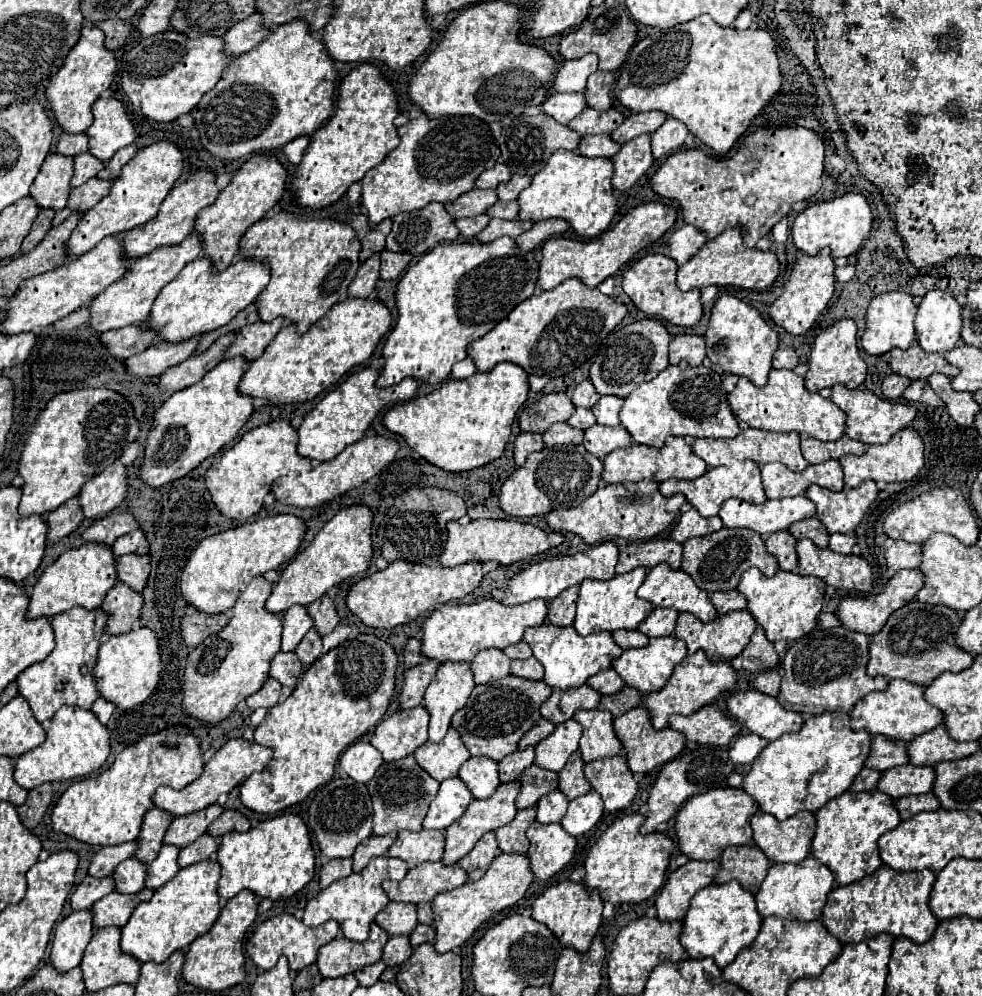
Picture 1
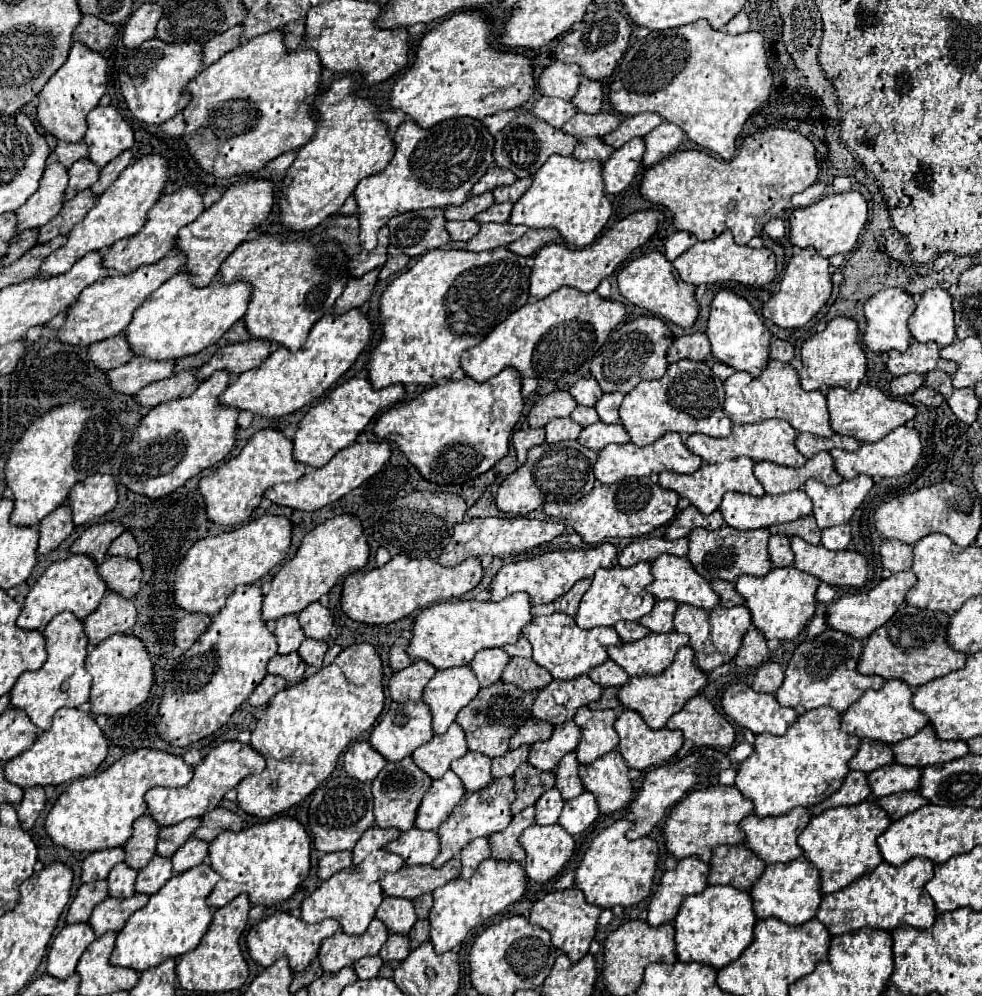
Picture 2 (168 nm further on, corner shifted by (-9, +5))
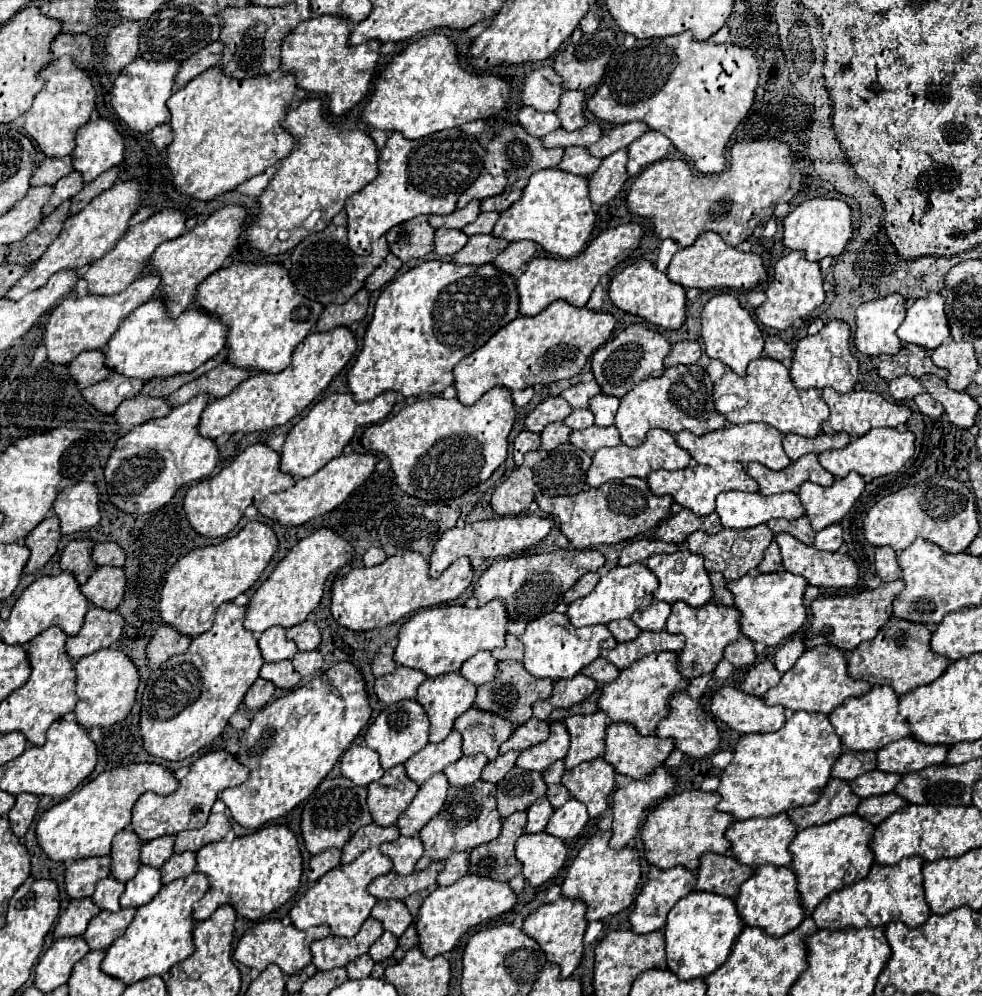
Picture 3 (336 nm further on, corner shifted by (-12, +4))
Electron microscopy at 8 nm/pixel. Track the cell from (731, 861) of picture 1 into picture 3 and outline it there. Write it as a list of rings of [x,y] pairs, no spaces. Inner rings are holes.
[[[706,853],[700,857],[698,891],[712,891],[728,897],[738,897],[740,885],[754,875],[754,869],[742,865],[732,855]]]

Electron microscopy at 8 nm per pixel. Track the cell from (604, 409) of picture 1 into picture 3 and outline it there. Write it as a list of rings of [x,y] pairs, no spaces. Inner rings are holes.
[[[596,395],[592,401],[590,401],[590,411],[594,413],[596,417],[596,425],[602,425],[602,427],[608,427],[608,425],[614,425],[614,415],[618,411],[618,405],[620,405],[620,399],[618,397],[612,397],[612,395]]]

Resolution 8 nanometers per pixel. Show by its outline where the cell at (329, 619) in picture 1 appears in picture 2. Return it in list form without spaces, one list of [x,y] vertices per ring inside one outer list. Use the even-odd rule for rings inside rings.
[[[315,602],[309,604],[301,614],[299,614],[299,624],[301,630],[305,634],[305,638],[313,638],[313,640],[329,640],[329,632],[333,626],[333,618],[329,608],[325,608],[323,604]]]

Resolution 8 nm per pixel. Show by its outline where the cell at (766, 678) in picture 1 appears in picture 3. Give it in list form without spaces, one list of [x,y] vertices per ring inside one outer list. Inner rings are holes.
[[[760,661],[748,671],[748,675],[746,675],[746,679],[744,679],[740,689],[744,693],[762,697],[768,689],[776,687],[776,683],[780,683],[780,679],[782,679],[782,673],[774,667],[774,663]]]

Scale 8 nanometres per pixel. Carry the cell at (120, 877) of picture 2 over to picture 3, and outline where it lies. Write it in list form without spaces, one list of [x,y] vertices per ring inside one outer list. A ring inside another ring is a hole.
[[[106,877],[102,881],[96,883],[96,891],[92,895],[94,903],[100,907],[100,909],[108,909],[108,911],[120,911],[120,901],[118,897],[124,893],[124,887],[126,883],[124,881],[118,881],[114,877]]]

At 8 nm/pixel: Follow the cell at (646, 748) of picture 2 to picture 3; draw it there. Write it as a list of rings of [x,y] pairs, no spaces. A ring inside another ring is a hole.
[[[610,723],[606,727],[606,753],[604,759],[614,765],[614,769],[622,775],[630,775],[632,779],[642,779],[644,775],[648,775],[650,771],[654,771],[656,767],[660,767],[668,755],[674,751],[674,739],[662,739],[656,735],[638,735],[636,727],[632,727],[630,723]]]

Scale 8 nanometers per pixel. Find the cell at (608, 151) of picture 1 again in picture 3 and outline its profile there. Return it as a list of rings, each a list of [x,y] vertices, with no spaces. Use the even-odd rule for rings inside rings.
[[[568,147],[558,167],[574,175],[588,175],[588,173],[594,173],[596,167],[600,167],[600,163],[602,159],[592,157],[592,153],[586,151],[586,147]]]

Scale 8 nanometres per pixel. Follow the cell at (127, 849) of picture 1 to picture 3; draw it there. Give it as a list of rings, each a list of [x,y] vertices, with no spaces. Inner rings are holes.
[[[88,857],[74,861],[66,869],[66,893],[70,899],[90,897],[96,889],[96,883],[110,875],[112,859],[110,857]]]

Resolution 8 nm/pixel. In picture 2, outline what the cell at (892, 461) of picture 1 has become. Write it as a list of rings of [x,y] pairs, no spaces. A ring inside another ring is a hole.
[[[899,426],[893,432],[889,432],[885,438],[871,442],[871,444],[861,444],[859,450],[855,452],[845,452],[845,450],[831,450],[829,452],[833,458],[833,466],[839,472],[843,480],[855,478],[857,474],[869,474],[869,476],[903,476],[907,474],[917,460],[921,458],[921,440],[919,434],[913,426]]]

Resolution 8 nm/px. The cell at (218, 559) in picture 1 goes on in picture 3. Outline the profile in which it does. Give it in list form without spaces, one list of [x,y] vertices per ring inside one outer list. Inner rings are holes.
[[[250,521],[238,535],[218,543],[218,545],[208,545],[208,547],[198,547],[192,549],[186,557],[178,559],[172,567],[172,571],[166,577],[166,583],[162,587],[162,595],[160,595],[160,617],[164,623],[176,627],[180,633],[196,637],[204,631],[208,631],[212,627],[216,609],[224,603],[224,601],[232,601],[236,599],[240,593],[244,593],[248,587],[252,587],[256,583],[256,579],[260,577],[260,573],[266,569],[266,565],[270,563],[272,555],[278,551],[278,537],[276,533],[260,521]]]

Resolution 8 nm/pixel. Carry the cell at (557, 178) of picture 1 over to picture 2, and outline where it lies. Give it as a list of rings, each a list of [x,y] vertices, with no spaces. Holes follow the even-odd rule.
[[[553,156],[533,174],[533,184],[521,196],[521,200],[515,202],[509,224],[523,224],[527,228],[555,228],[567,244],[571,244],[575,248],[585,248],[591,242],[595,242],[595,238],[601,234],[603,226],[611,218],[611,212],[613,212],[613,208],[603,192],[601,162],[577,162],[571,156],[569,158]]]

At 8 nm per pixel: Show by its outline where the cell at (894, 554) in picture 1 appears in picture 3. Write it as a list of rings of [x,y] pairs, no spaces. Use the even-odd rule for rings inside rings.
[[[878,547],[876,549],[876,573],[882,577],[882,581],[896,581],[900,577],[900,565],[898,555],[892,547]]]

